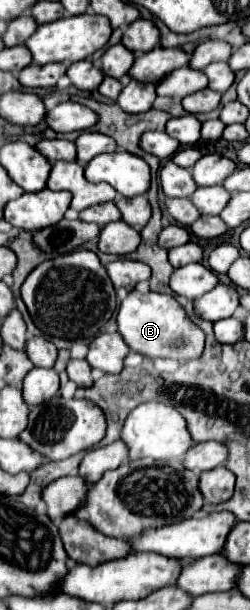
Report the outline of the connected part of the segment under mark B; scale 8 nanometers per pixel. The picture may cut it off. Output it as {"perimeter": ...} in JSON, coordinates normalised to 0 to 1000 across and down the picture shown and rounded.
{"perimeter":[[[532,475],[484,495],[468,531],[508,567],[596,587],[692,587],[716,593],[780,590],[812,580],[820,544],[748,518],[732,502],[676,482]]]}

